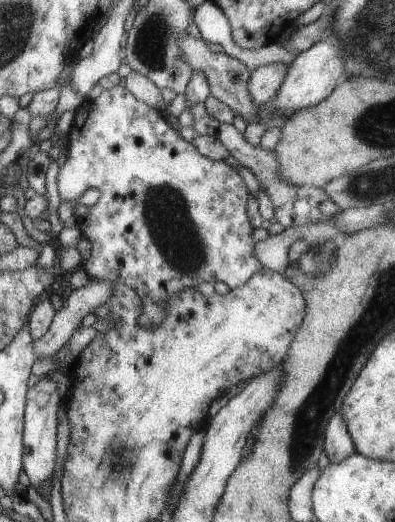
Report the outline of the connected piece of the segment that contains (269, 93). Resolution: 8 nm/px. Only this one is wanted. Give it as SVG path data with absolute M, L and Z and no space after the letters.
M276 62L260 66L251 72L249 93L258 105L265 104L276 95L279 85L286 77L288 66L286 63Z

